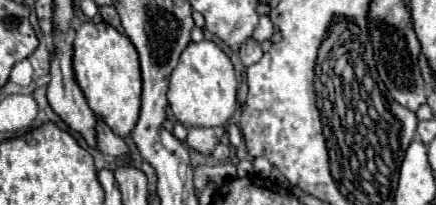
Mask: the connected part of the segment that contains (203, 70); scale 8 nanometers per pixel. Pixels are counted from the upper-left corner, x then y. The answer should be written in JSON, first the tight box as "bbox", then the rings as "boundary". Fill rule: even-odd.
{"bbox":[169,40,237,126],"boundary":[[[211,40],[189,42],[177,68],[169,76],[169,106],[175,118],[187,126],[225,126],[237,108],[237,78],[229,56]]]}

